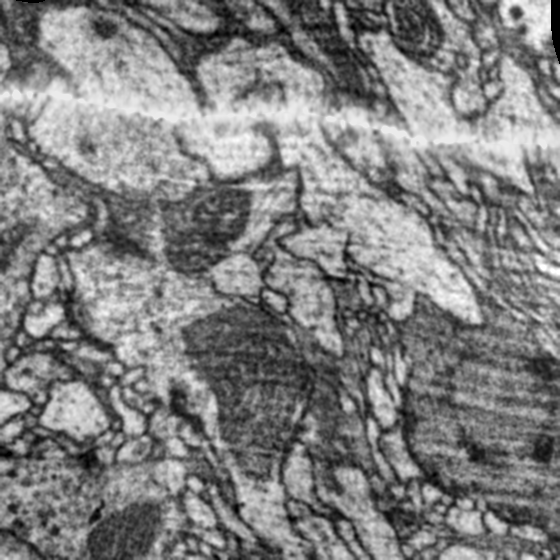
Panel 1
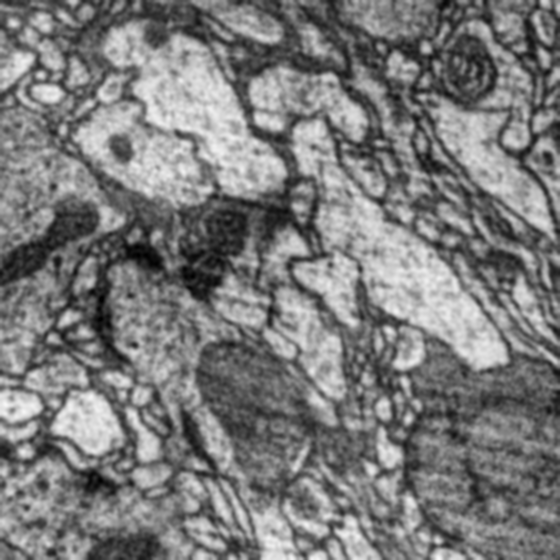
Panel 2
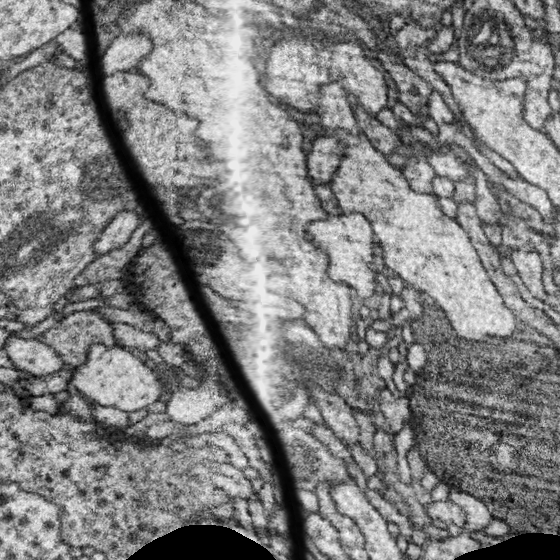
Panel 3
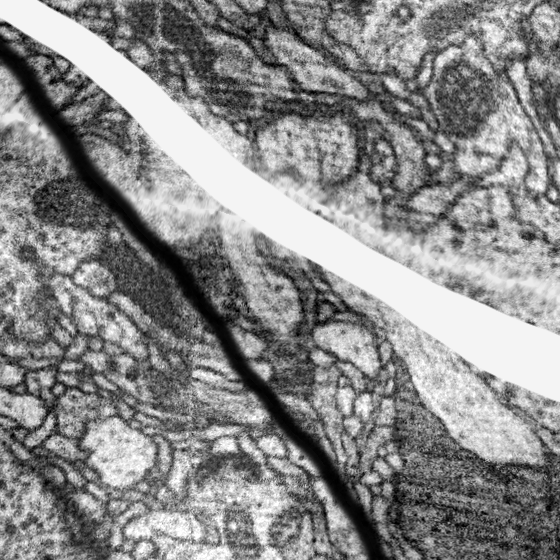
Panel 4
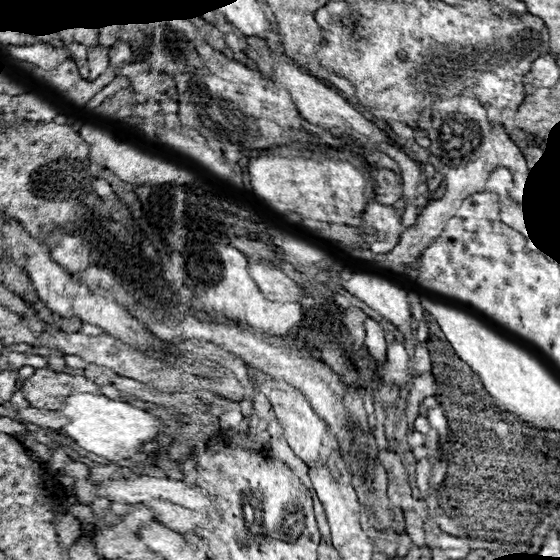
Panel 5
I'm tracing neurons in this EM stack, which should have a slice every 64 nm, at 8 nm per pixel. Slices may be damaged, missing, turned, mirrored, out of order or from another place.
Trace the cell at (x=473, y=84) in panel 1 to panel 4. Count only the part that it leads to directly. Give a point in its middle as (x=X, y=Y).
(x=482, y=112)

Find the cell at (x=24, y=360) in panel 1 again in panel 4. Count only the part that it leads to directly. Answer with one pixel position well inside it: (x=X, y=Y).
(x=73, y=410)

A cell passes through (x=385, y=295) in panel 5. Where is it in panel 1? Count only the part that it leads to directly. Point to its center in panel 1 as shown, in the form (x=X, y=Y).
(x=324, y=245)

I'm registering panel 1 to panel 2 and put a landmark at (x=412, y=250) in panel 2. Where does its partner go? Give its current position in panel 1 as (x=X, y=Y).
(x=399, y=220)

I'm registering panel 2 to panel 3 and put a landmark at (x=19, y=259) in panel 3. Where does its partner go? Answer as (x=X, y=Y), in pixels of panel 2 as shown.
(x=1, y=302)

